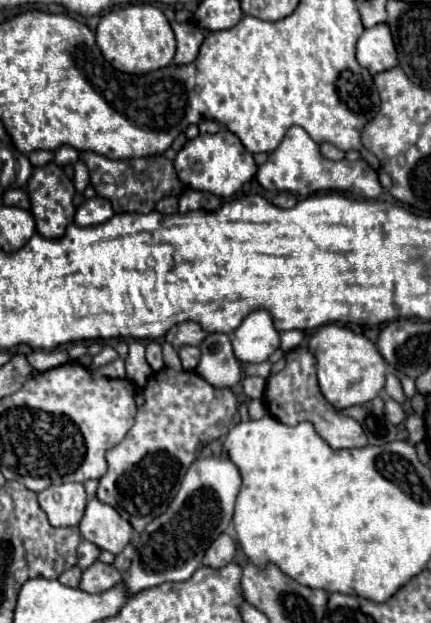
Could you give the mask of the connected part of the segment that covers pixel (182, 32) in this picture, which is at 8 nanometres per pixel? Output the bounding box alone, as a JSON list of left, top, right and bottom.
[170,19,204,65]

